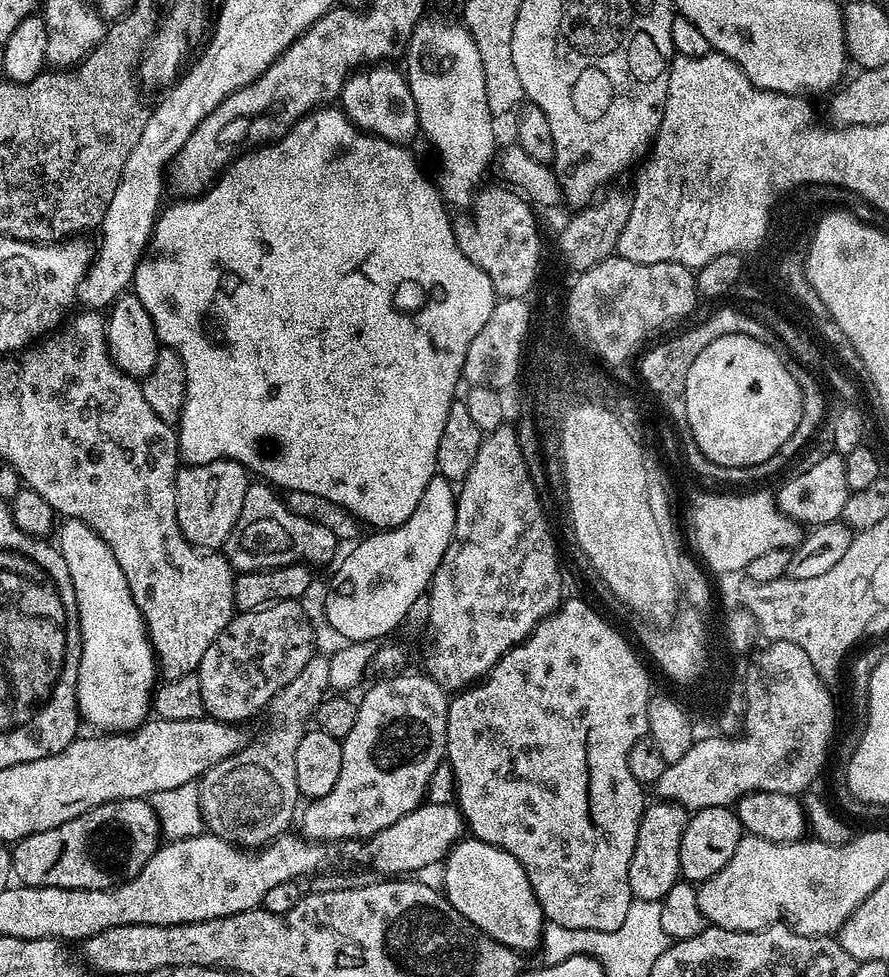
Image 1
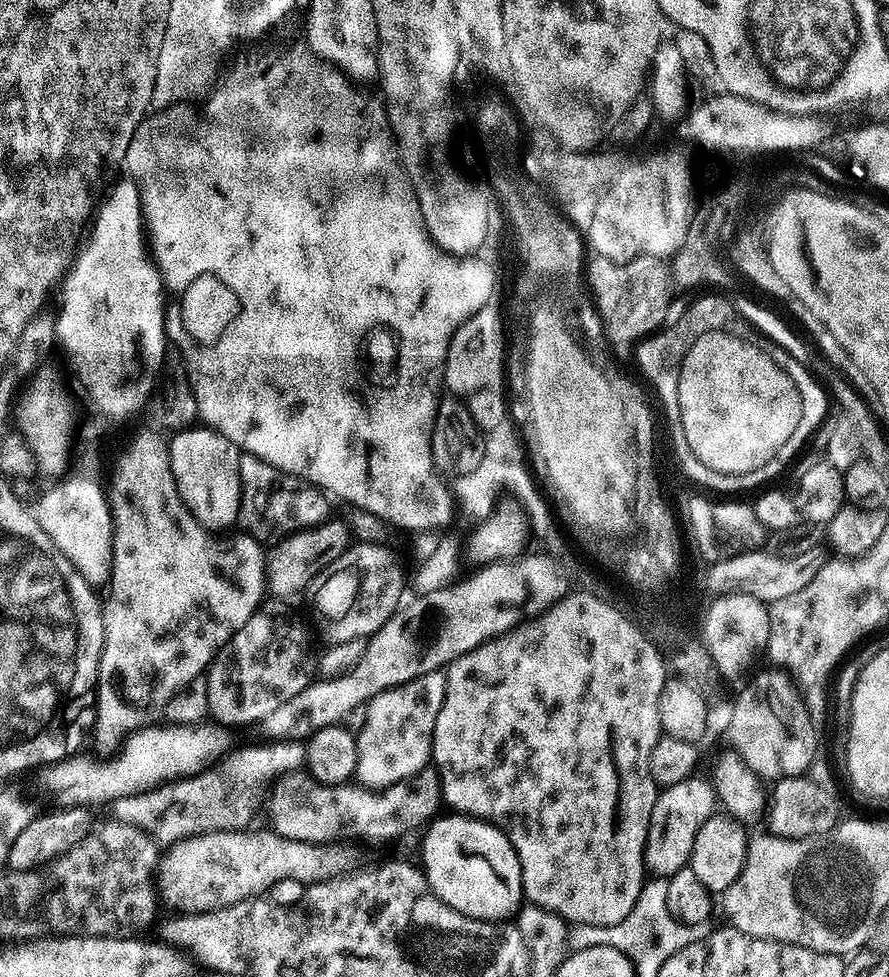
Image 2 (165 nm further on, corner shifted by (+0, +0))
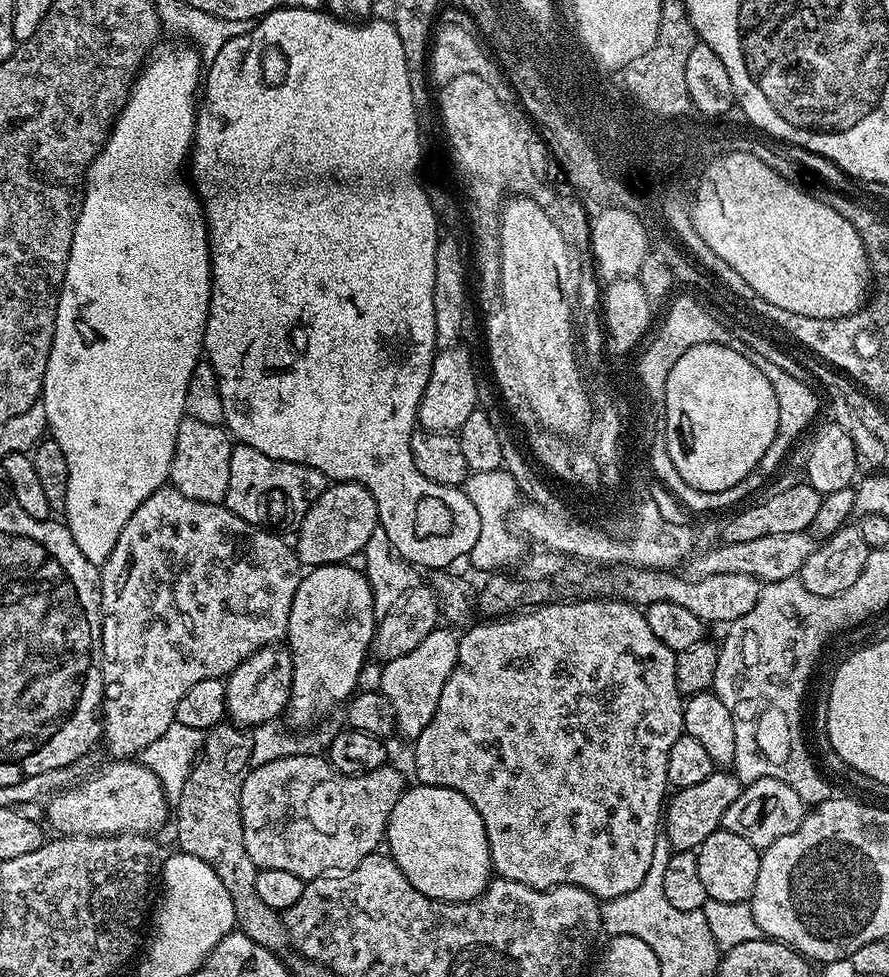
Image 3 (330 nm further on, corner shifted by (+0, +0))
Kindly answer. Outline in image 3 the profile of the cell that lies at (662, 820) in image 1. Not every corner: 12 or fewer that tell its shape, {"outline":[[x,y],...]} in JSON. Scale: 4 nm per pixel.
{"outline":[[728,770],[669,799],[662,832],[678,852],[700,847],[742,791]]}

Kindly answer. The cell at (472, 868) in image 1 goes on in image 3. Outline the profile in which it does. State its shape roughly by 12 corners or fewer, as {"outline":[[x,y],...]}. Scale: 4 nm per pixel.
{"outline":[[422,783],[388,819],[393,862],[430,898],[493,875],[478,810]]}

